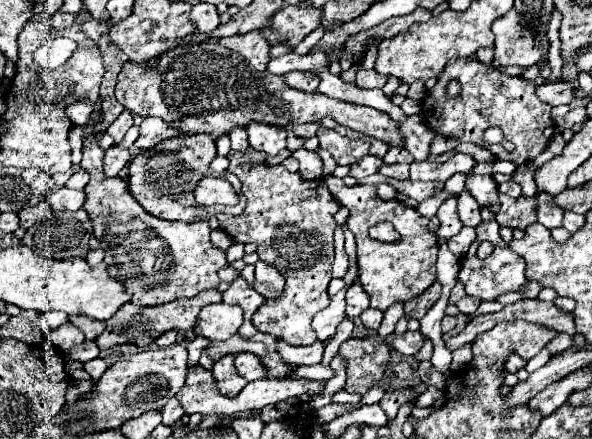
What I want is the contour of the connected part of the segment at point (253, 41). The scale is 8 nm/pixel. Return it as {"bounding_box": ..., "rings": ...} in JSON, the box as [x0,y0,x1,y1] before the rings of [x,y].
{"bounding_box":[219,30,271,72],"rings":[[[257,30],[239,38],[219,38],[219,44],[223,44],[225,48],[233,48],[233,52],[239,52],[257,72],[265,72],[269,62],[267,52],[271,46],[265,38],[259,36]]]}

